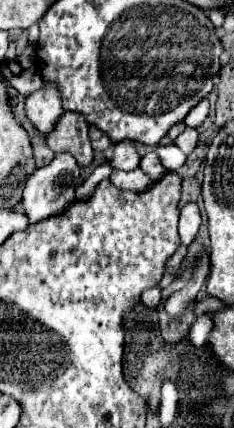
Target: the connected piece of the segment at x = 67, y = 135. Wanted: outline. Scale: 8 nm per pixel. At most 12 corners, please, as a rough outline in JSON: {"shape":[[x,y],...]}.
{"shape":[[62,114],[46,138],[52,152],[68,152],[90,166],[94,150],[82,114]]}

